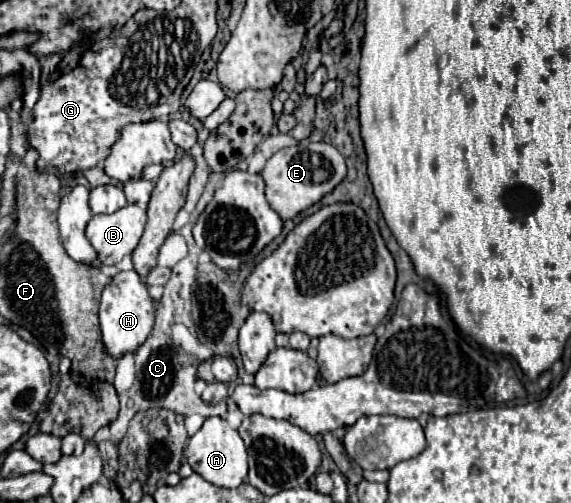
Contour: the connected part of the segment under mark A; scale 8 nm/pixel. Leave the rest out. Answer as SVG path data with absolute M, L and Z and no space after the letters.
M209 417L203 427L189 439L185 449L185 459L205 481L217 487L239 487L247 479L247 451L243 439L235 429L231 429L221 417Z

